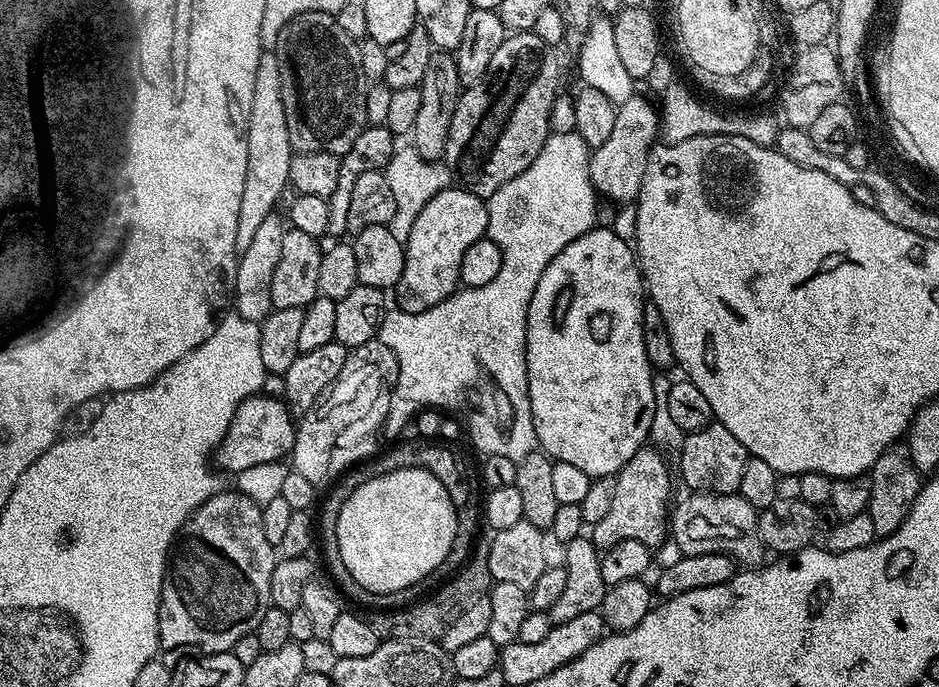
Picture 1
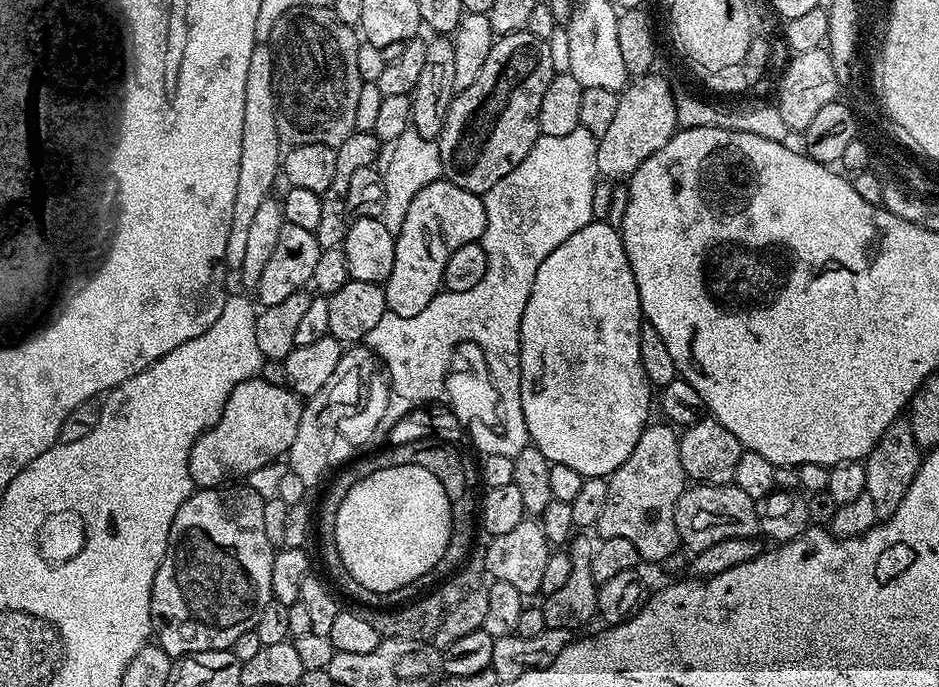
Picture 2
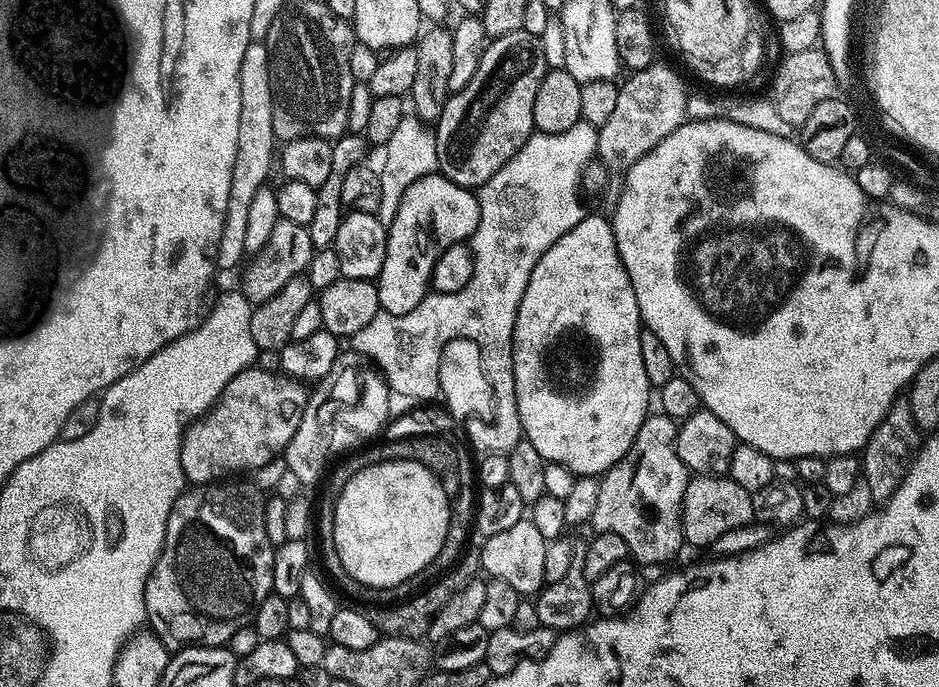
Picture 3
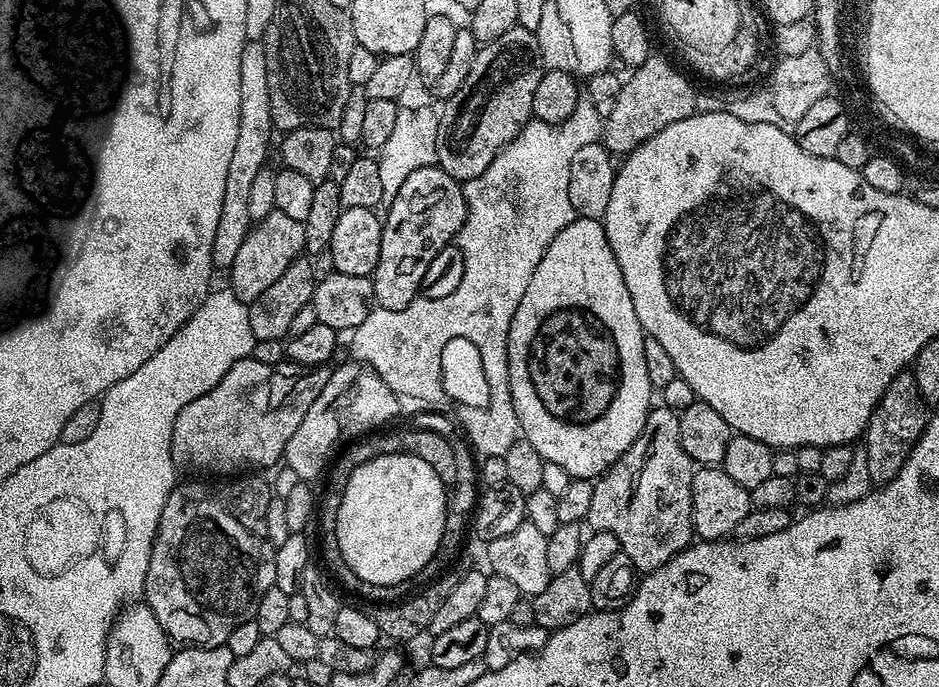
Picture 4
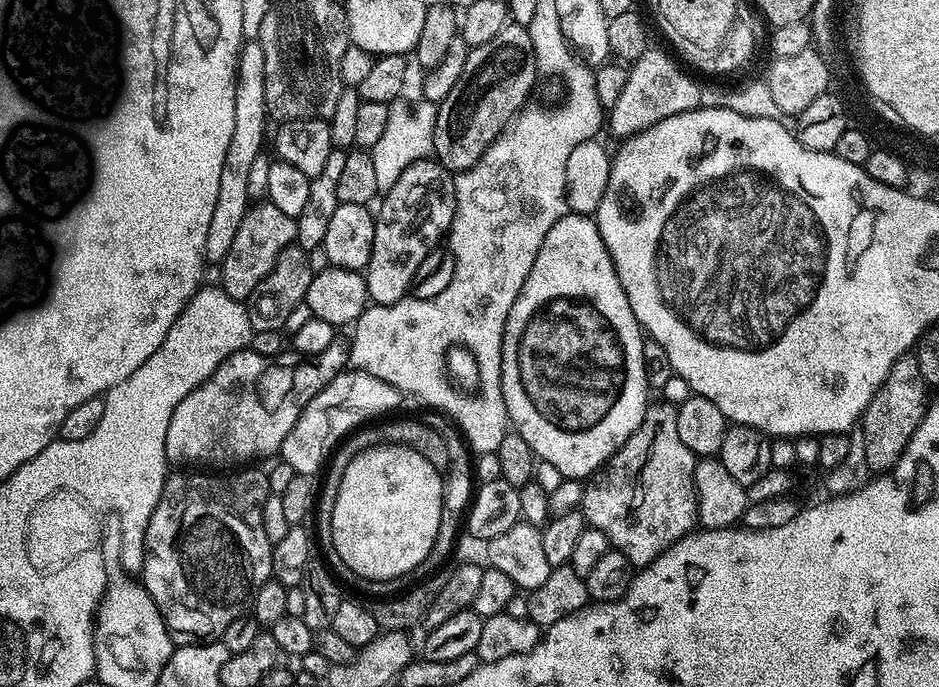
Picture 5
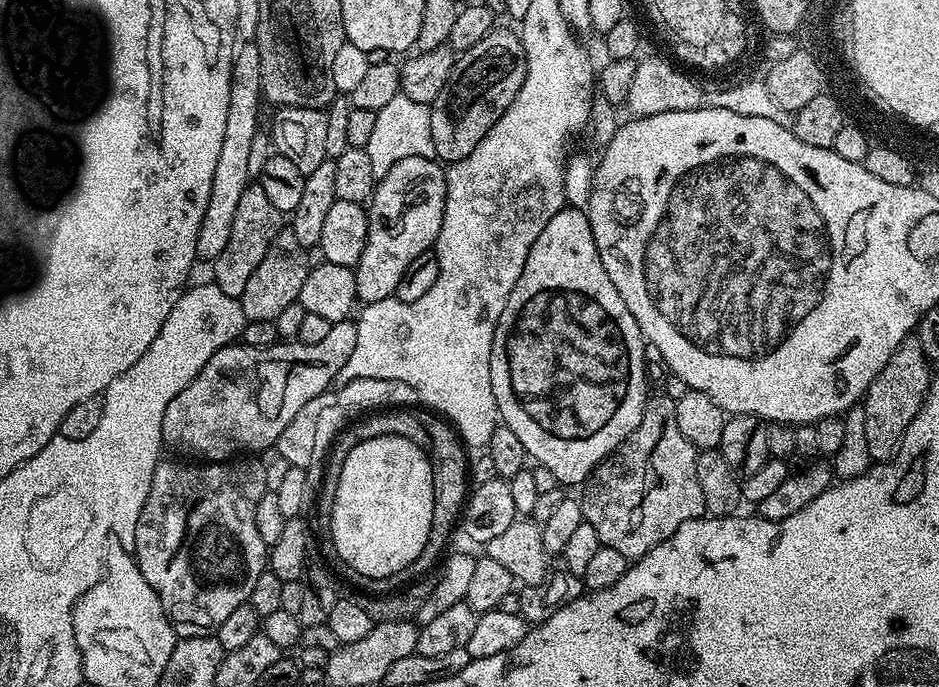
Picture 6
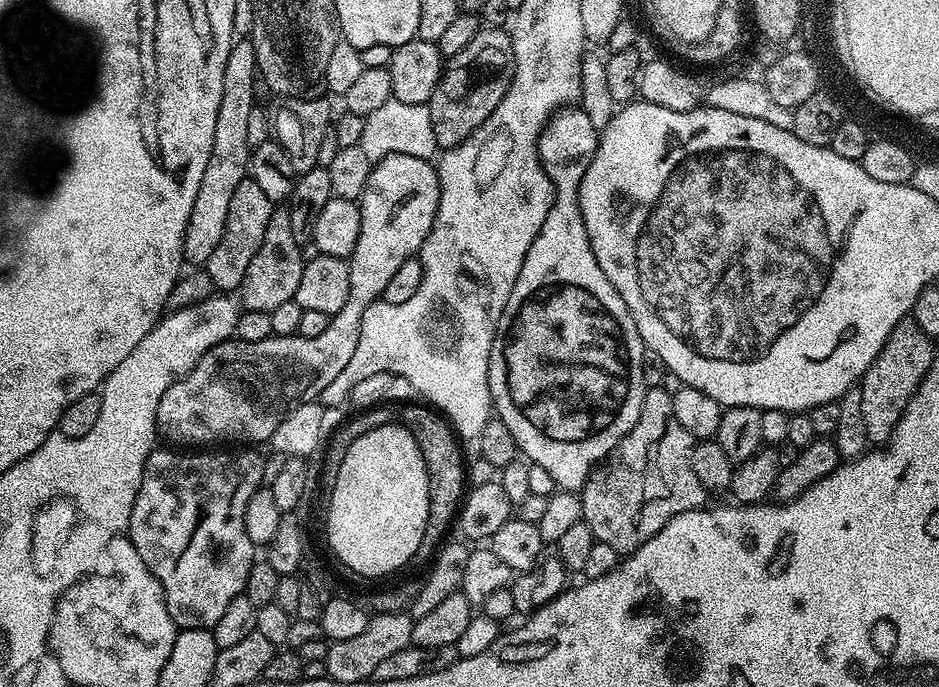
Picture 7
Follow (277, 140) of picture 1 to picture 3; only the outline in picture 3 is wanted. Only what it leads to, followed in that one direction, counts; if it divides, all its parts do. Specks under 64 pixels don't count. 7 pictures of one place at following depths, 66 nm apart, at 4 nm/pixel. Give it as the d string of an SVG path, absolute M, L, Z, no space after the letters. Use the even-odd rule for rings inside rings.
M253 42L246 46L246 54L242 54L242 66L238 70L238 90L242 94L242 111L238 114L238 154L234 154L234 170L230 174L230 198L226 198L226 218L216 251L216 267L220 270L241 267L246 256L246 222L250 202L254 199L254 194L269 183L268 175L272 168L274 172L274 161L278 156L267 43Z

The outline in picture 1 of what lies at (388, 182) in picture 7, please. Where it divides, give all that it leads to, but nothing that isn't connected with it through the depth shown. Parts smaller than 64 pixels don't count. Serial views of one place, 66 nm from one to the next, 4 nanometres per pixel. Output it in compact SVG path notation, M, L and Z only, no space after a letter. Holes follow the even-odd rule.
M449 186L434 194L434 198L422 206L422 214L414 218L414 226L410 226L410 234L404 241L402 276L394 289L399 311L430 310L430 306L438 306L438 302L457 291L462 254L466 254L474 242L485 239L487 231L488 205L481 197L459 186ZM263 394L247 396L238 406L223 442L214 453L214 460L231 474L240 473L250 466L283 461L291 453L295 437L294 417L283 399Z

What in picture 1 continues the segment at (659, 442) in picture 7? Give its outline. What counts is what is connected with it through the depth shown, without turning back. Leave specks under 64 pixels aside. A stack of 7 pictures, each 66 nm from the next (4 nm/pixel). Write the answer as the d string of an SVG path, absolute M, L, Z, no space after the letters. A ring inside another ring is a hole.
M645 446L638 450L638 454L634 454L634 458L630 458L630 462L626 462L626 466L622 466L620 472L616 473L614 499L610 505L610 514L606 514L606 518L602 518L602 522L591 525L590 528L590 539L597 548L601 550L609 548L614 546L614 542L622 542L626 538L635 538L636 541L642 542L647 548L653 550L659 549L665 543L670 532L670 503L668 504L668 499L672 496L674 472L673 469L672 472L668 469L664 456L663 451L652 446Z

